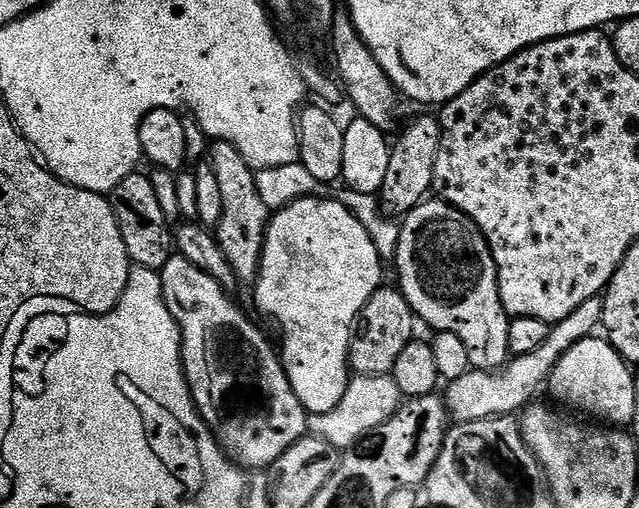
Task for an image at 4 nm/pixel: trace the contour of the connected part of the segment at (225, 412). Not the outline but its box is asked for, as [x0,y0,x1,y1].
[158,255,309,471]

